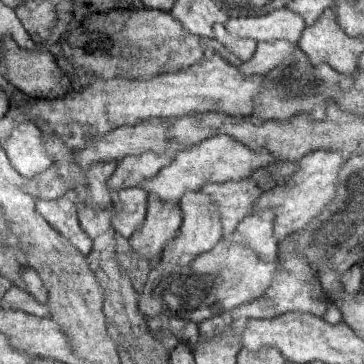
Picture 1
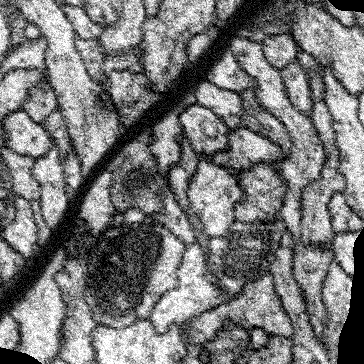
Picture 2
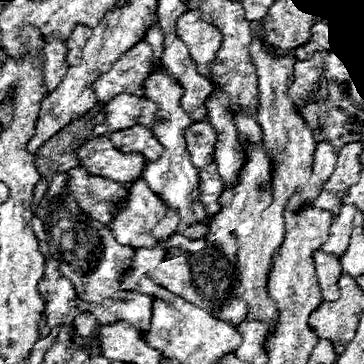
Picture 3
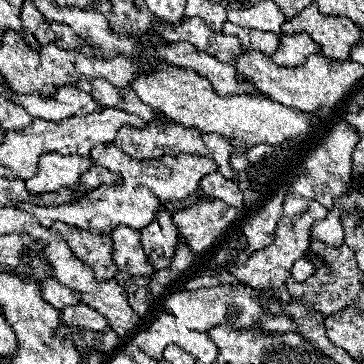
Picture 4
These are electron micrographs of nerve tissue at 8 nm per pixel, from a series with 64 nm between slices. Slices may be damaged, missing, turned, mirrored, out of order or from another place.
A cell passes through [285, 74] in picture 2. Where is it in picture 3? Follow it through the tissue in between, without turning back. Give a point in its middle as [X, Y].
[55, 53]

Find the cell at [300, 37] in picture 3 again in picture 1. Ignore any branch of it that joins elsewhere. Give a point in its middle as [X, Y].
[34, 73]

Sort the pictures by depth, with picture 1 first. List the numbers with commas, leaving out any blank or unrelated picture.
1, 3, 4, 2

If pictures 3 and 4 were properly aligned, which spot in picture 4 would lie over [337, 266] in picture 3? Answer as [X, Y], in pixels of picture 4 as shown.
[279, 39]

